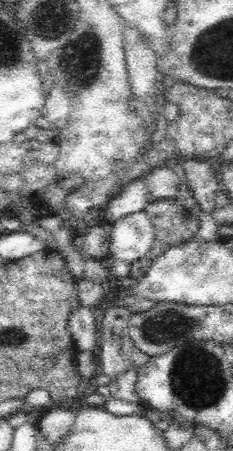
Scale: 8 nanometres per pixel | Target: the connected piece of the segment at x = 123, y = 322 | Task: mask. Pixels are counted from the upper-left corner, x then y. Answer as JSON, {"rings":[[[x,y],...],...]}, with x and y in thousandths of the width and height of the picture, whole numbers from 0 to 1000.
{"rings":[[[524,672],[506,678],[468,674],[438,707],[438,732],[421,736],[412,778],[425,792],[425,818],[476,838],[489,838],[506,825],[541,825],[558,812],[584,818],[627,812],[644,794],[631,785],[588,783],[549,732],[549,712],[575,687],[567,683],[524,683],[524,678],[532,678]]]}

